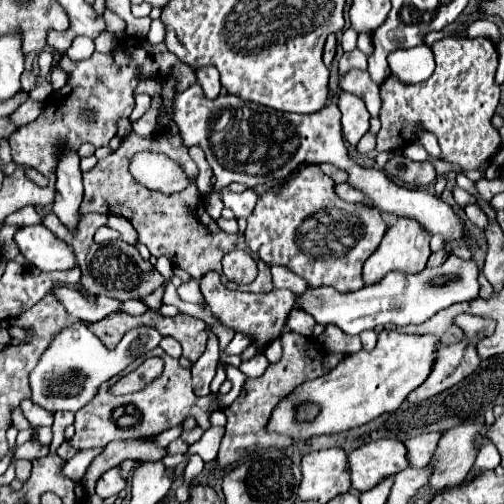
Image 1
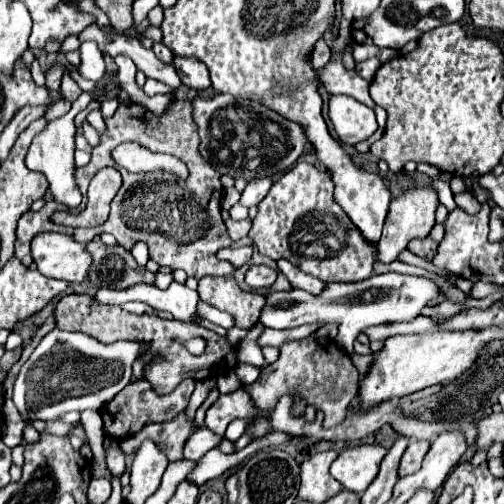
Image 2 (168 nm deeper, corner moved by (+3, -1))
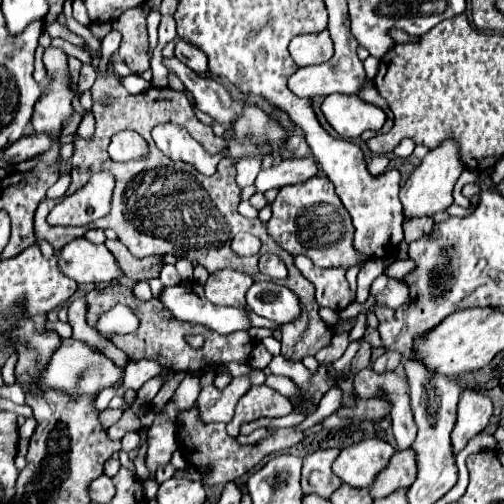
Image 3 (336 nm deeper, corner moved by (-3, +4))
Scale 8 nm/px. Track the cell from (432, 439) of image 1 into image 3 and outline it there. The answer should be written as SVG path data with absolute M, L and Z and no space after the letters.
M398 451L390 459L388 467L376 477L372 487L372 497L386 497L400 487L410 487L416 481L418 467L414 461L414 451Z

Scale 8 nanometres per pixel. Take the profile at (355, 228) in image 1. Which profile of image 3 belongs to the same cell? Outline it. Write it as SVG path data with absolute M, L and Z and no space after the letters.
M314 175L302 183L296 185L286 185L278 191L276 199L270 203L272 207L272 217L266 223L270 237L290 255L306 255L314 261L314 265L318 267L364 267L368 257L362 257L358 253L358 249L354 249L352 241L354 241L354 227L350 221L350 213L346 211L346 207L340 203L338 195L334 193L334 185L332 181L328 181L328 177L324 175Z

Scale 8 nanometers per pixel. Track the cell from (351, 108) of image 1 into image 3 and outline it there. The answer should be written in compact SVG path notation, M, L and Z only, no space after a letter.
M328 95L322 103L322 113L342 139L360 137L366 129L380 131L386 121L386 113L380 107L362 101L358 95Z

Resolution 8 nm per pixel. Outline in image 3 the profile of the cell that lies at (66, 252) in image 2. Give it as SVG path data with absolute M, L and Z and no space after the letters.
M76 237L58 251L58 267L76 283L108 283L122 275L106 245L94 245L86 237Z

